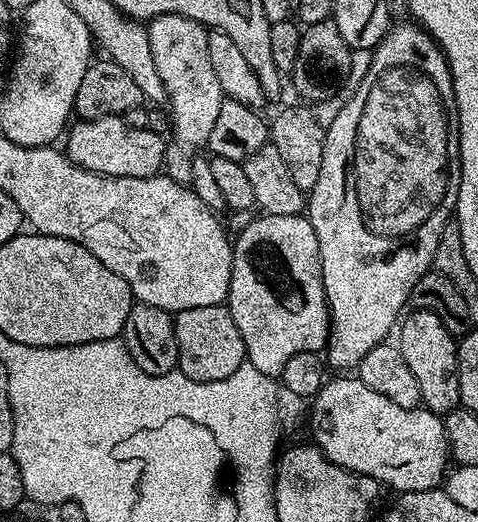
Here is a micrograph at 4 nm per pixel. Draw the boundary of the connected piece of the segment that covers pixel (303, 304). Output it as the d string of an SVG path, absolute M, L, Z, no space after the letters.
M258 215L258 220L253 220L232 241L233 269L231 270L231 286L227 307L231 318L235 318L235 326L239 326L239 334L243 334L243 346L247 363L255 366L255 370L277 378L280 377L283 366L287 366L287 358L304 352L321 352L329 342L329 303L325 297L325 287L321 277L321 259L319 258L319 238L315 238L315 226L311 226L308 215L300 216L266 216Z

